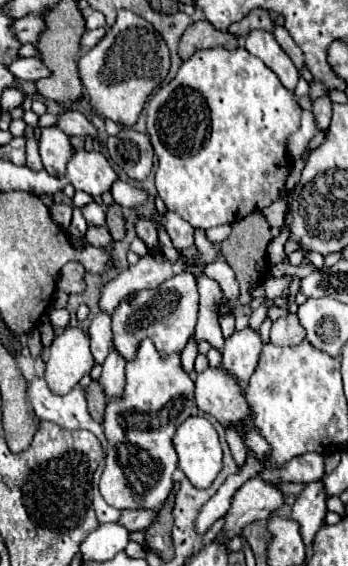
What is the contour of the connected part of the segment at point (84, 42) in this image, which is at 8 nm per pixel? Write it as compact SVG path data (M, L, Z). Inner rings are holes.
M104 28L86 30L86 32L82 34L82 38L80 38L80 48L82 48L82 50L90 50L90 48L94 48L94 46L100 42L100 38L102 38L104 34L106 34Z

